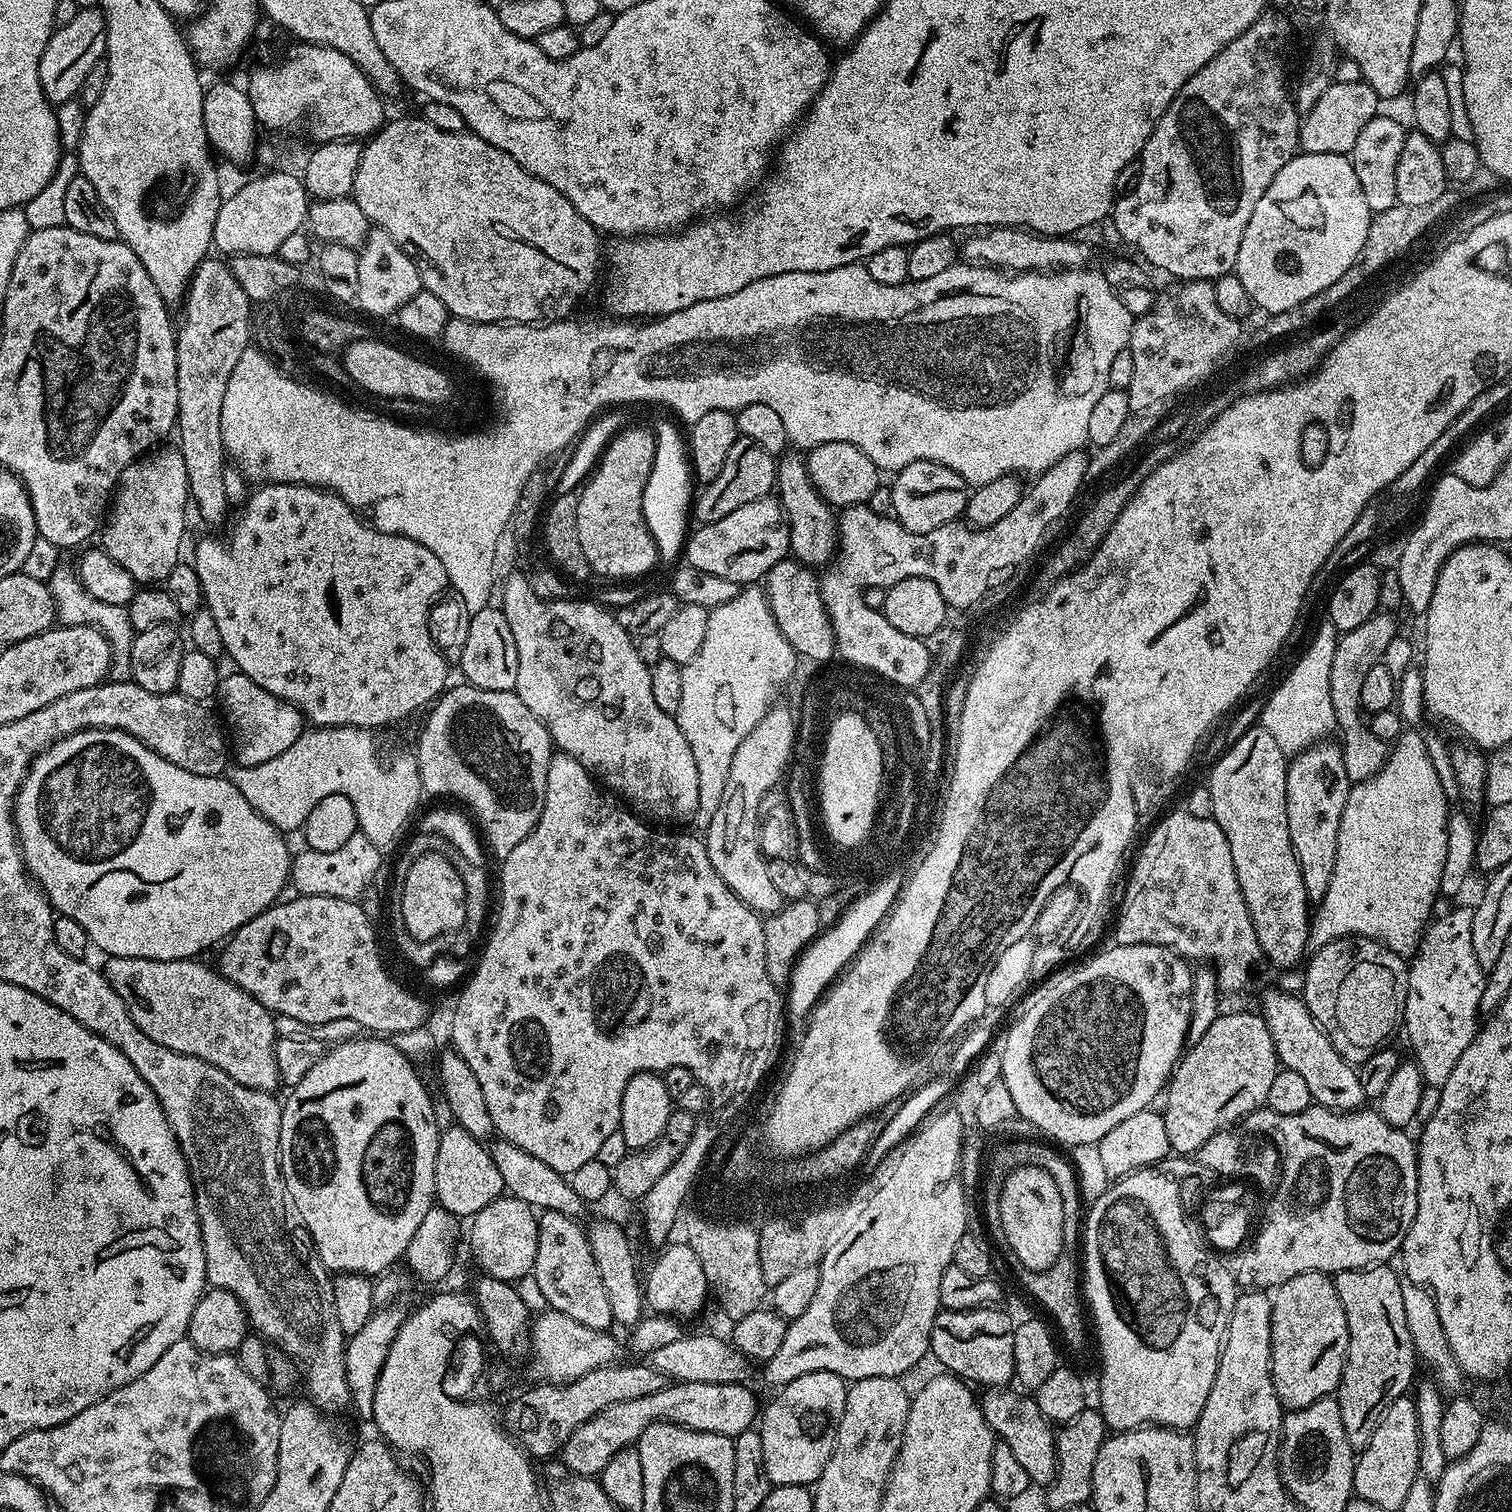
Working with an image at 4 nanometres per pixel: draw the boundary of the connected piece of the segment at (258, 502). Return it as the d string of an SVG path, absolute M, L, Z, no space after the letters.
M261 483L260 488L248 501L244 504L244 509L240 512L240 517L236 521L231 521L232 533L229 534L228 540L215 540L214 537L208 536L205 540L200 540L196 544L196 553L190 556L191 563L196 565L196 573L200 579L200 589L204 592L204 600L206 601L206 608L212 612L215 622L218 624L218 631L221 634L223 651L226 656L229 656L236 665L235 671L250 678L251 681L256 682L262 690L269 691L270 694L276 695L279 700L284 700L290 703L300 711L303 719L313 725L321 728L367 728L369 730L380 730L383 724L394 724L398 720L404 719L410 715L415 708L420 708L424 704L424 696L432 696L436 698L445 691L446 685L449 683L448 671L450 665L444 659L444 654L441 652L436 641L432 639L430 630L428 629L428 613L432 611L432 605L437 603L445 595L446 589L449 587L448 575L446 570L442 570L442 562L438 562L438 558L434 558L434 554L430 554L430 550L426 550L426 546L422 546L418 542L414 542L405 536L395 536L394 534L386 534L379 532L377 528L373 528L371 523L359 520L357 513L352 507L335 492L329 492L327 488L318 488L314 484L265 484Z

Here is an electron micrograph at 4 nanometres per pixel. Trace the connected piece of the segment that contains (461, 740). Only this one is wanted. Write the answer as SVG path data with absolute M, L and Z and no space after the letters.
M467 682L451 688L433 703L437 704L425 718L424 729L416 740L414 755L420 781L427 795L453 796L461 800L465 804L463 807L474 817L487 851L493 857L503 858L534 830L542 814L542 806L546 802L546 774L554 755L552 736L548 727L526 710L522 698L518 698L515 691L482 690Z

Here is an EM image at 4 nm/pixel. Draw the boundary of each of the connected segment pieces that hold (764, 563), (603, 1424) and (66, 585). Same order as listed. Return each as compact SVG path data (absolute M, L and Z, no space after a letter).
M772 494L746 502L746 506L738 506L738 510L726 514L726 518L718 518L713 524L700 524L697 529L686 540L687 567L718 575L739 586L752 586L763 581L769 570L790 552L787 518L783 506Z
M672 1382L649 1396L606 1406L606 1410L602 1410L582 1426L578 1426L578 1430L574 1430L570 1438L566 1438L562 1449L563 1467L575 1476L599 1477L610 1462L610 1458L614 1458L614 1454L618 1454L623 1448L635 1445L642 1430L646 1430L646 1426L655 1424L658 1420L735 1438L738 1434L749 1431L758 1420L756 1396L747 1388L748 1386L744 1382L739 1384Z
M59 566L46 582L50 594L54 598L56 607L56 619L61 625L88 626L94 627L105 636L106 642L112 651L112 664L110 676L112 680L128 680L132 675L130 670L130 646L134 629L128 609L125 606L110 606L110 602L98 602L94 594L90 594L82 586L82 582L77 578L75 571L71 567Z

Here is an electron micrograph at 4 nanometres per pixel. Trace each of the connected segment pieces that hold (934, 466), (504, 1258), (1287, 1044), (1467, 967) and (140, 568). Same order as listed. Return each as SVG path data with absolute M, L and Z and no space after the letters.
M919 460L901 468L895 473L893 480L896 481L891 481L890 484L893 494L891 515L902 526L906 526L906 530L914 534L926 534L930 530L938 530L938 526L946 526L946 522L959 520L964 516L970 488L954 470L938 462Z
M507 1194L471 1217L470 1248L482 1268L480 1270L485 1275L508 1283L515 1283L531 1273L537 1258L538 1220L535 1209L528 1203Z
M1268 988L1260 1000L1258 1011L1270 1030L1270 1038L1274 1038L1277 1061L1305 1080L1313 1101L1319 1107L1333 1108L1335 1112L1354 1112L1363 1105L1360 1103L1365 1103L1359 1071L1340 1057L1340 1051L1330 1042L1299 995L1291 996L1280 988Z
M1456 908L1449 909L1445 915L1435 917L1425 929L1423 936L1421 936L1420 944L1416 951L1413 953L1409 963L1408 970L1408 988L1407 998L1404 1003L1402 1028L1405 1028L1408 1038L1412 1044L1414 1050L1414 1062L1419 1066L1420 1073L1423 1076L1423 1080L1427 1087L1440 1087L1445 1084L1446 1079L1449 1078L1450 1073L1454 1070L1454 1066L1457 1065L1458 1059L1462 1056L1463 1051L1466 1050L1467 1046L1470 1046L1470 1042L1476 1036L1480 1029L1480 1004L1482 998L1482 992L1485 990L1485 973L1483 968L1478 966L1478 960L1474 953L1474 942L1473 942L1473 914L1474 910L1469 908Z
M172 446L165 452L152 450L135 460L126 470L122 470L120 479L114 489L114 499L106 513L102 524L104 551L114 558L123 568L134 567L137 583L156 584L167 579L172 568L178 563L180 544L184 534L184 508L189 501L188 479L186 478L186 462L182 462L179 447Z

